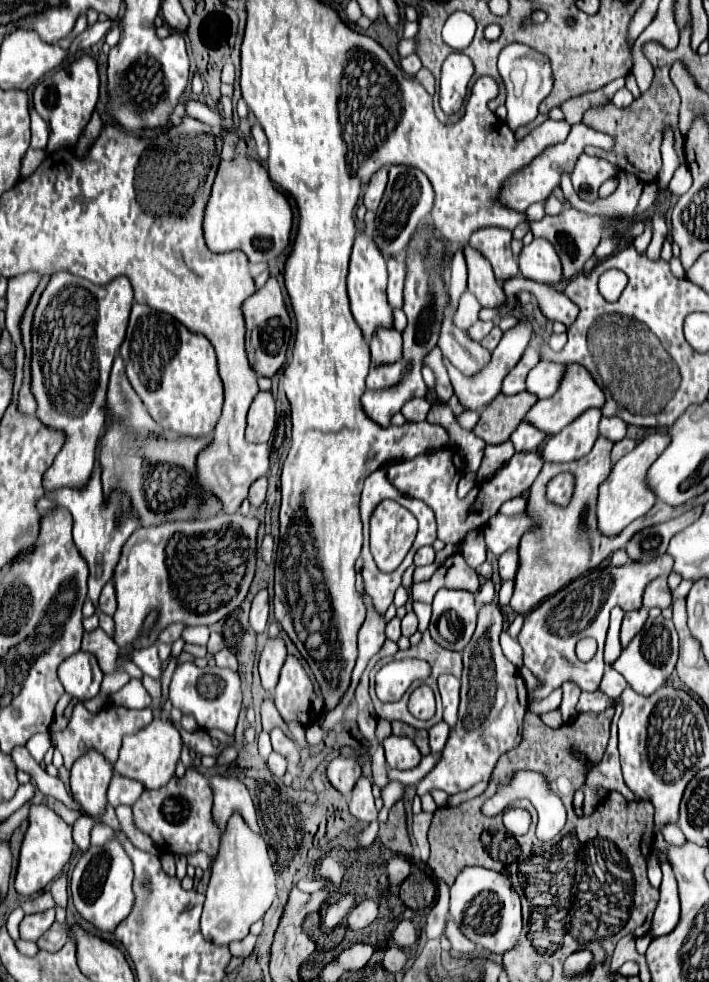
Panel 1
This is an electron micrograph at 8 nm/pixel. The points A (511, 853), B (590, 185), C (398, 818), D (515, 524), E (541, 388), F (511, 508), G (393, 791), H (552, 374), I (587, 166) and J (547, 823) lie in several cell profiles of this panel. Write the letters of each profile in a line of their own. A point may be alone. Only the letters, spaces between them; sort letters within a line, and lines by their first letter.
A
B I
C
D
E H
F
G
J

